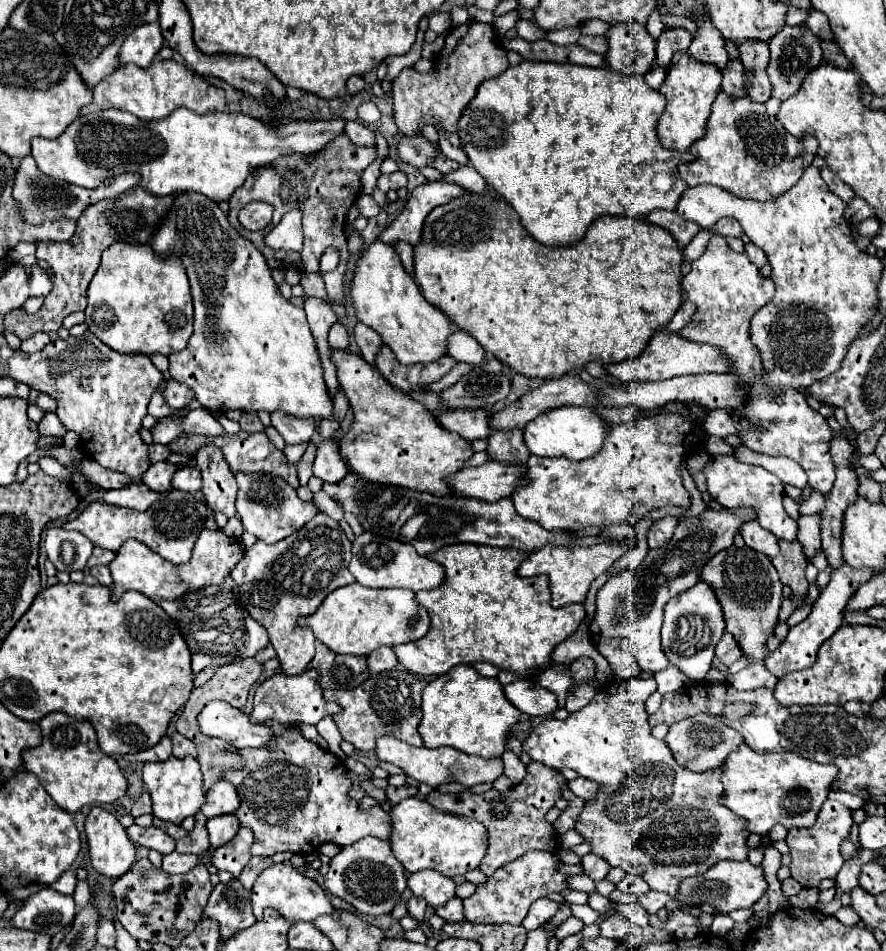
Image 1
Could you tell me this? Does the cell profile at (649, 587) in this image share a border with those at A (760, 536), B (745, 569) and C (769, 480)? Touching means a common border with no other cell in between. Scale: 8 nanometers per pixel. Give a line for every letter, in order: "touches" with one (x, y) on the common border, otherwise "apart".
A: touches (746, 521)
B: touches (711, 558)
C: touches (743, 507)

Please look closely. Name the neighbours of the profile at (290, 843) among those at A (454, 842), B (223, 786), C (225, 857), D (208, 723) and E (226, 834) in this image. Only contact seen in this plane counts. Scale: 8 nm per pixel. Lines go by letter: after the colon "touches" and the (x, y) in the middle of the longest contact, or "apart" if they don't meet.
A: touches (390, 826)
B: touches (235, 790)
C: touches (253, 837)
D: touches (257, 747)
E: touches (238, 819)

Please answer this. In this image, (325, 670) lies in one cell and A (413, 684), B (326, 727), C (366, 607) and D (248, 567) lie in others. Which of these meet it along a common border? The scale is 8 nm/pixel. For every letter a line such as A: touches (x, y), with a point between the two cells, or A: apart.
A: touches (347, 689)
B: apart
C: touches (338, 652)
D: touches (313, 657)

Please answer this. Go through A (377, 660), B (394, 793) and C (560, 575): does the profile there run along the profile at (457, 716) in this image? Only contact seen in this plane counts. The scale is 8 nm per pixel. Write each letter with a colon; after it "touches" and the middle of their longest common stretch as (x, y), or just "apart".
A: apart
B: apart
C: apart

